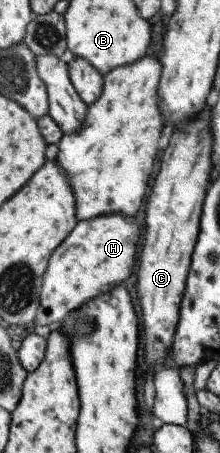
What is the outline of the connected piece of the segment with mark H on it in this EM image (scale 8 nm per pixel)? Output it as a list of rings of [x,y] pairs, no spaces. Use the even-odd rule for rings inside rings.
[[[107,214],[77,221],[47,260],[35,325],[57,326],[70,311],[119,286],[131,275],[131,267],[139,253],[137,243],[139,227],[129,217]]]

